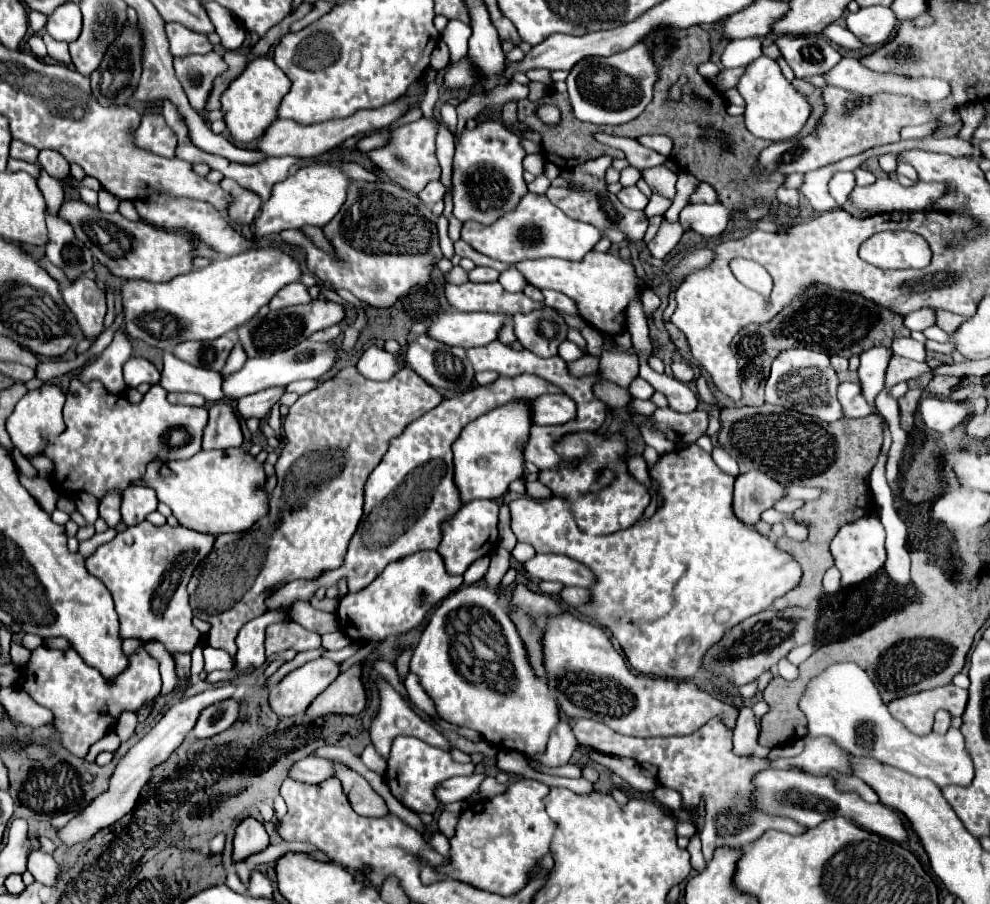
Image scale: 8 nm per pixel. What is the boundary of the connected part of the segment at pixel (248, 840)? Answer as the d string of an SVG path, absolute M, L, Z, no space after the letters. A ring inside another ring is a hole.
M247 818L237 826L233 846L233 862L243 862L253 854L263 852L269 846L269 836L261 822Z

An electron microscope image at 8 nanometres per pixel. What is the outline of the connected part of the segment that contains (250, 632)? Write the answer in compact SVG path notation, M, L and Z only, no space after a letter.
M265 612L263 616L247 622L237 636L237 664L235 670L243 670L249 666L263 666L265 664L265 628L273 622L279 622L279 612Z

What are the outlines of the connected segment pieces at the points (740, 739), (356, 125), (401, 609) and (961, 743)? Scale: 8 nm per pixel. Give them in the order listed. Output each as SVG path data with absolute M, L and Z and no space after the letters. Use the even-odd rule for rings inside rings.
M747 706L739 712L739 718L737 718L737 724L733 730L733 750L737 754L749 754L749 756L763 756L765 758L769 754L769 750L757 744L757 736L759 736L757 722L755 722L751 708Z
M399 98L387 106L381 106L379 110L359 110L349 118L339 118L339 120L331 120L331 122L319 122L319 126L299 126L297 122L291 120L275 120L271 126L267 126L267 130L261 134L261 138L257 140L257 152L261 152L267 158L273 156L297 156L297 158L315 158L335 146L339 146L343 140L355 136L355 134L363 134L369 130L379 130L389 126L393 120L401 118L407 110L407 98Z
M435 550L415 552L399 562L389 564L381 576L377 576L367 588L357 594L341 598L337 608L339 628L351 640L381 642L397 638L417 628L429 610L433 610L445 596L461 588L463 576L453 576L445 570L443 558Z
M853 662L833 664L829 670L813 678L799 706L809 720L809 738L829 736L839 742L839 746L847 746L855 756L873 758L917 778L931 778L939 788L949 784L969 786L973 780L973 762L965 738L957 728L949 728L945 734L931 732L927 736L907 732L905 726L889 714L865 670Z

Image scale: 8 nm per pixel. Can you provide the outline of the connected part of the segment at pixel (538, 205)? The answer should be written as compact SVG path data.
M527 192L515 210L503 214L493 224L485 226L481 222L469 220L463 222L461 238L475 248L477 252L501 260L507 264L517 264L523 260L535 260L535 258L563 258L563 260L579 260L583 258L599 240L601 234L591 224L583 224L577 220L571 220L565 216L557 206L549 202L543 194Z

